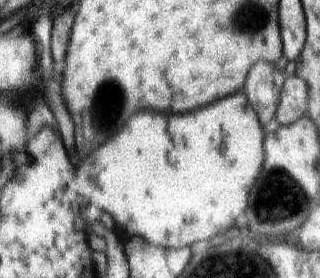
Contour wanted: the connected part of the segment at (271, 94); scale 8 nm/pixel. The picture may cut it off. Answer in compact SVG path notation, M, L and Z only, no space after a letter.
M257 61L244 79L243 95L249 101L249 107L255 111L264 134L277 131L280 124L275 121L275 111L279 103L279 91L285 81L284 71L277 69L277 64Z

